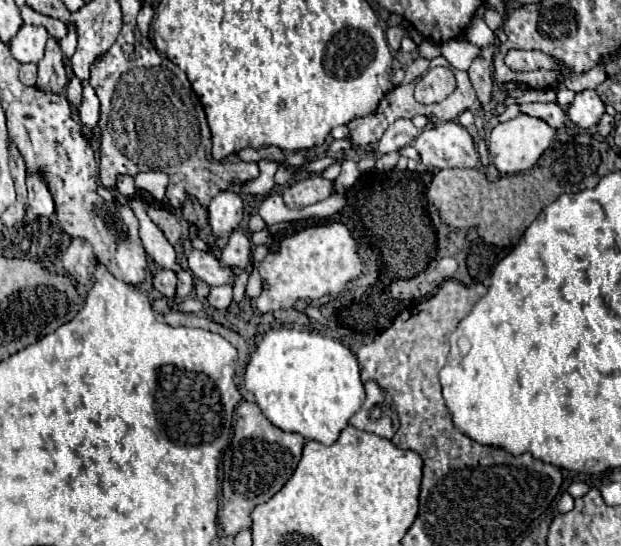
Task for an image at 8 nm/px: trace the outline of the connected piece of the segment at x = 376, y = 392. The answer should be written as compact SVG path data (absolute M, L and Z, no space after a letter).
M373 380L365 384L365 394L367 394L367 398L365 398L361 410L357 414L353 414L349 424L355 426L357 430L371 432L371 434L391 440L399 428L399 418L393 408L393 402L387 402L389 396Z

